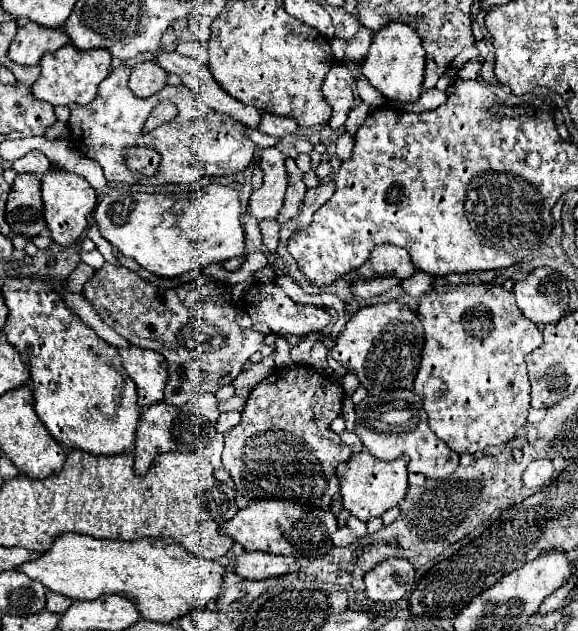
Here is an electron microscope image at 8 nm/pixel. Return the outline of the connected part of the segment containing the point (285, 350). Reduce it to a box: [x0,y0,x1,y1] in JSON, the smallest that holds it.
[274,334,292,368]

